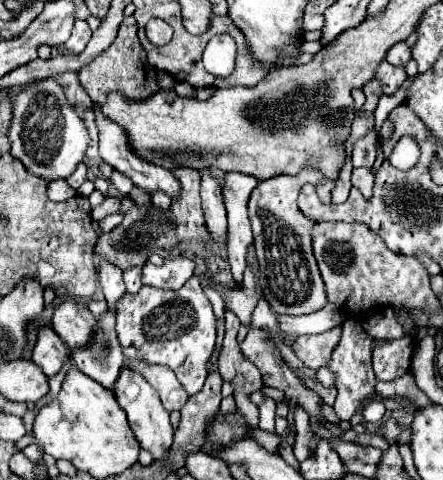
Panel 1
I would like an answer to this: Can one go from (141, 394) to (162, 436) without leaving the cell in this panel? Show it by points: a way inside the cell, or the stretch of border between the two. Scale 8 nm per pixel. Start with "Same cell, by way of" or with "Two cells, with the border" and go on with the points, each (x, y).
Same cell, by way of (163, 433)

